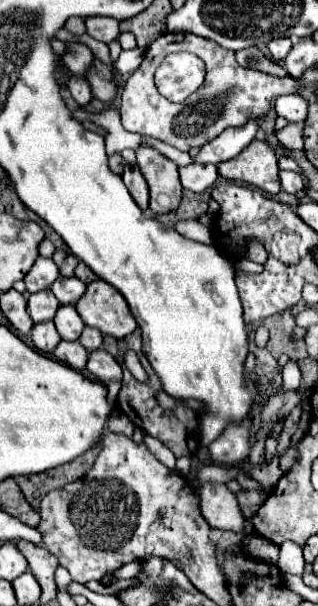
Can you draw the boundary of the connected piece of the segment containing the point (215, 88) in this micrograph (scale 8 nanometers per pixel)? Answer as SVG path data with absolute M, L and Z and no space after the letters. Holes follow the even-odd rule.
M165 33L151 43L143 55L141 67L129 75L123 97L121 97L121 125L131 133L141 133L157 137L179 151L189 151L193 147L203 147L207 141L215 139L227 127L239 127L249 119L259 119L269 107L271 99L287 93L295 93L297 83L293 77L273 77L255 69L245 69L235 61L235 53L207 41L205 37L195 37L191 33ZM175 51L197 53L205 61L206 76L202 86L186 99L186 105L173 105L163 99L153 83L153 73L159 63Z

